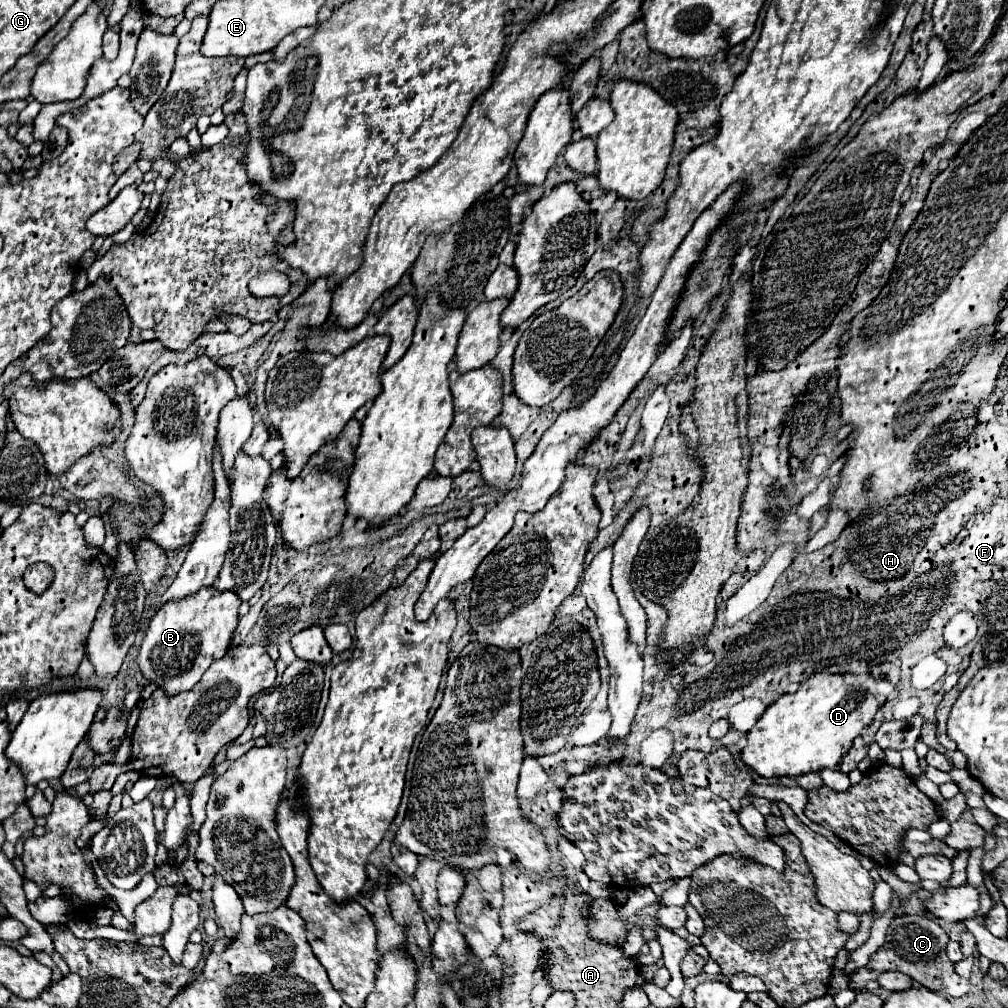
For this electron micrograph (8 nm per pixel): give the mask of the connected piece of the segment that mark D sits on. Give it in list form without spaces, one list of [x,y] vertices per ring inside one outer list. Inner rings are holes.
[[[819,672],[805,680],[797,692],[783,694],[771,704],[747,734],[741,760],[759,776],[799,776],[819,770],[837,770],[841,756],[853,740],[873,722],[875,712],[893,696],[897,684],[865,674]]]

